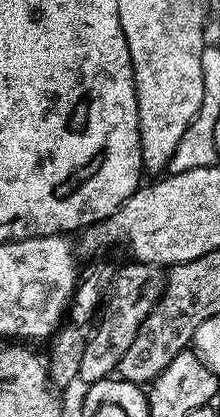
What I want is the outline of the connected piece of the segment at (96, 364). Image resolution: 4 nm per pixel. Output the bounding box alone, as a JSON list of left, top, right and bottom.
[78,263,166,386]

